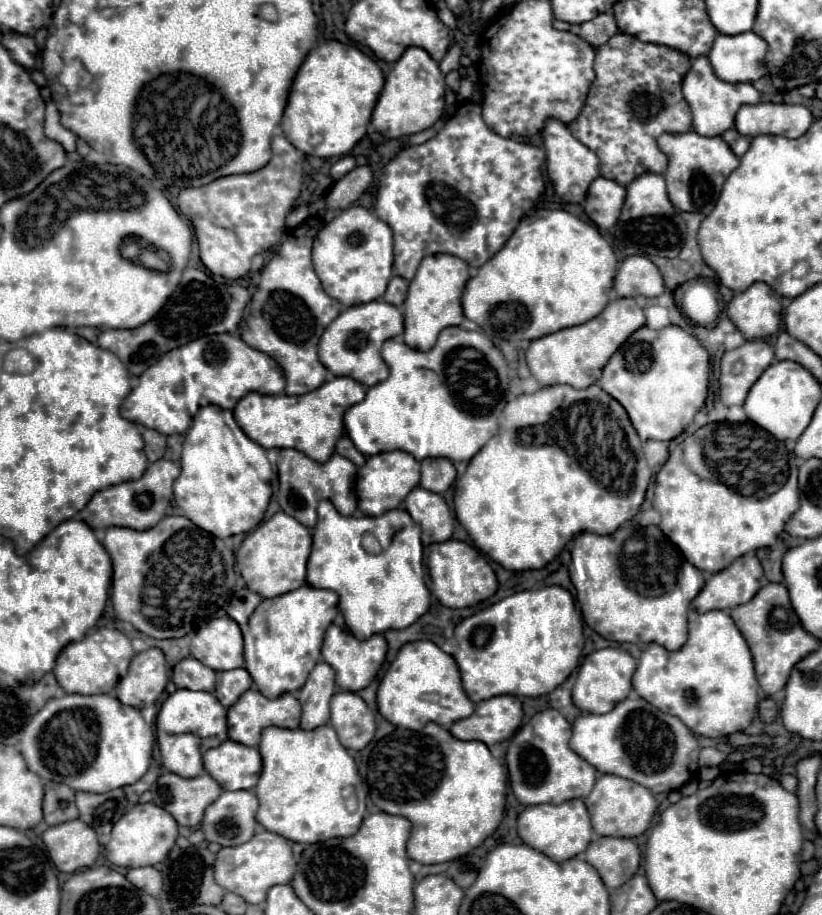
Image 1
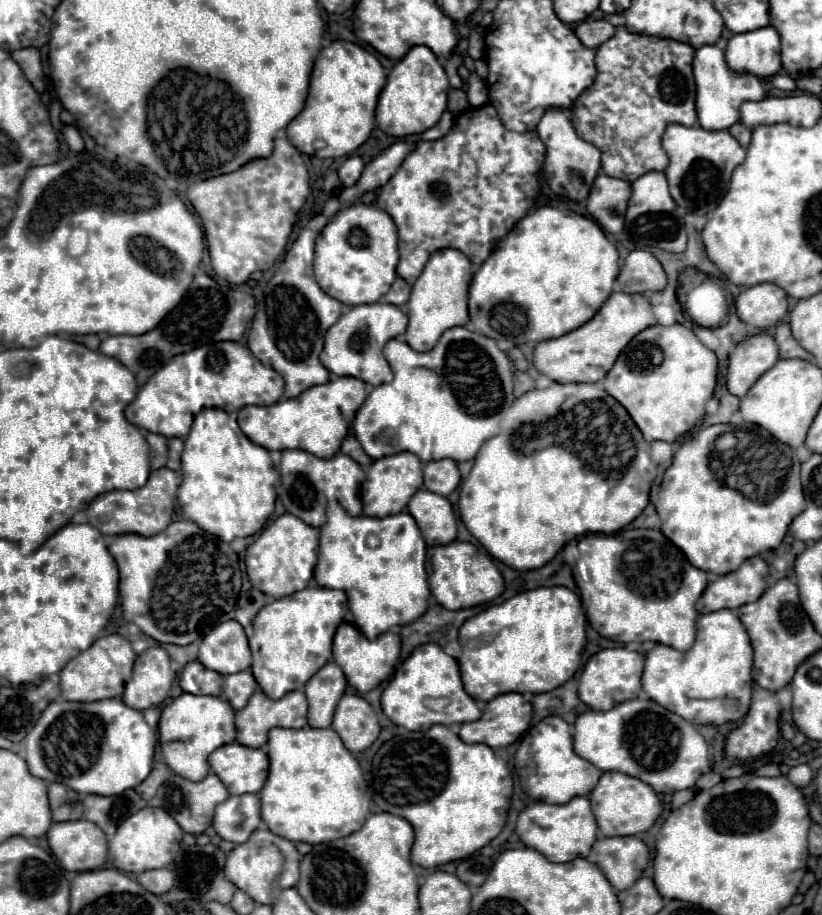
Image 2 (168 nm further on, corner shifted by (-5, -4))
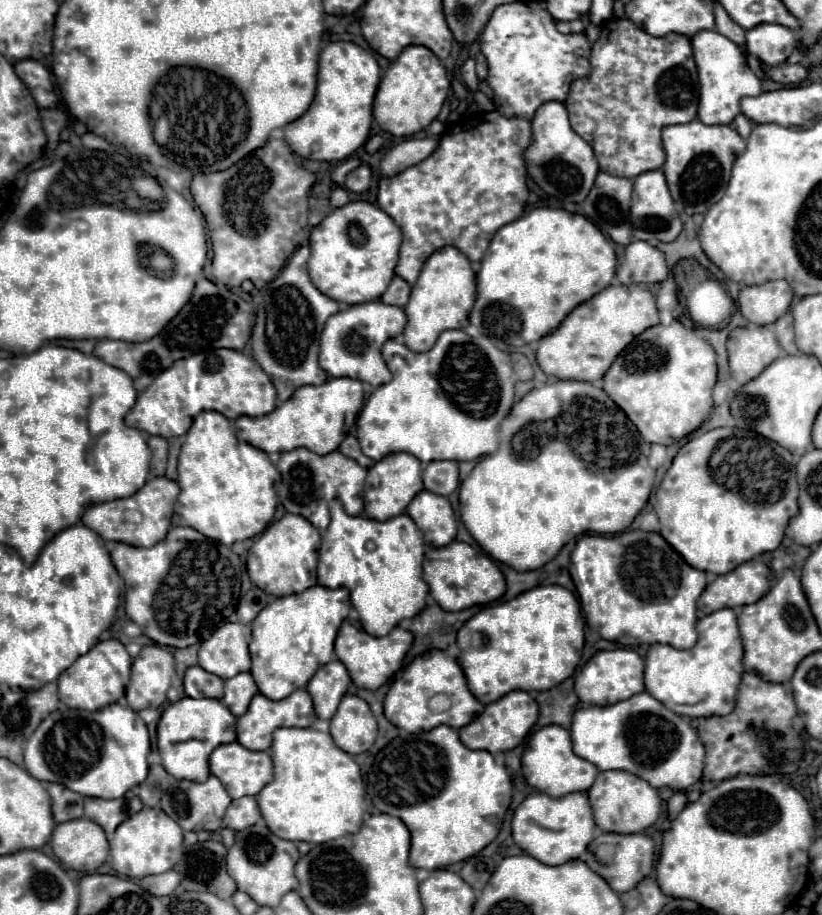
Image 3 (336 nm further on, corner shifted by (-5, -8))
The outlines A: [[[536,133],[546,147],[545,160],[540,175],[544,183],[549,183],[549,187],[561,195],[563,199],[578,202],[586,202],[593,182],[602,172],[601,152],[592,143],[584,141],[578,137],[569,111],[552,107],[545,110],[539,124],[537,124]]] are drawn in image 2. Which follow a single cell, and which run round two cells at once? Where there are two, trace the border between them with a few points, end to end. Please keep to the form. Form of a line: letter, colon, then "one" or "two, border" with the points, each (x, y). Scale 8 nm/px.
A: one

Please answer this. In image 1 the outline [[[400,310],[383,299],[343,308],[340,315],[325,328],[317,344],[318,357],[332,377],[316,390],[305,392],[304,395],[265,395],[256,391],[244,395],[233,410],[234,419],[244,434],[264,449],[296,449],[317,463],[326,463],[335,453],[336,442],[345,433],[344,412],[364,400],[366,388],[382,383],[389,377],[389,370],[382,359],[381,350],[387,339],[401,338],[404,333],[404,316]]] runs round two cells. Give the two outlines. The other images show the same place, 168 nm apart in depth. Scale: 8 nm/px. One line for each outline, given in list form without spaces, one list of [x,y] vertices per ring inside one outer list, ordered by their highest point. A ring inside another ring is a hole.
[[[383,299],[343,308],[325,328],[317,344],[318,357],[328,374],[348,376],[366,388],[388,379],[389,370],[381,350],[387,339],[401,338],[404,333],[404,316],[400,310]]]
[[[332,376],[327,382],[317,387],[316,390],[305,392],[304,395],[265,395],[251,391],[244,395],[238,401],[238,404],[234,406],[233,416],[244,434],[252,441],[256,441],[264,449],[296,449],[296,451],[301,451],[315,462],[322,464],[326,463],[331,458],[331,455],[335,453],[336,442],[345,433],[344,412],[352,405],[363,401],[365,392],[365,386],[348,376]]]

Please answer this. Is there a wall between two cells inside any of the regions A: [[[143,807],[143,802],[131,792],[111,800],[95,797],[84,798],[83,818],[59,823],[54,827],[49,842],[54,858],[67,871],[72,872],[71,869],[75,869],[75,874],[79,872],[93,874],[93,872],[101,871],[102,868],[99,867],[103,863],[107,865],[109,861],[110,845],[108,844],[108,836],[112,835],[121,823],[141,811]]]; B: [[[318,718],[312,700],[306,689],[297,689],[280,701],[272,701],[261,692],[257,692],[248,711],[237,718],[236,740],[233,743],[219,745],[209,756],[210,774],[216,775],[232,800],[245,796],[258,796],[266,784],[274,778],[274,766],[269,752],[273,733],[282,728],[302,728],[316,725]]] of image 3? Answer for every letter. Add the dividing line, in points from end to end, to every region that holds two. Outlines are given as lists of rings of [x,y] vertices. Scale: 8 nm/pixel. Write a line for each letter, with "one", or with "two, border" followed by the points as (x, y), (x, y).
A: two, border (83, 818), (91, 819), (108, 835)
B: two, border (235, 740), (251, 750), (268, 751)

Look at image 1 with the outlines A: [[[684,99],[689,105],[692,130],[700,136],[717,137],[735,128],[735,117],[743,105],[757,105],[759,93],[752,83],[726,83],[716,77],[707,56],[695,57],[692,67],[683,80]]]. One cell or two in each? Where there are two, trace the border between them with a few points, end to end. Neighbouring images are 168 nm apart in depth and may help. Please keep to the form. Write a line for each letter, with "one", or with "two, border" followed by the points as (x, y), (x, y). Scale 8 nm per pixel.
A: one

